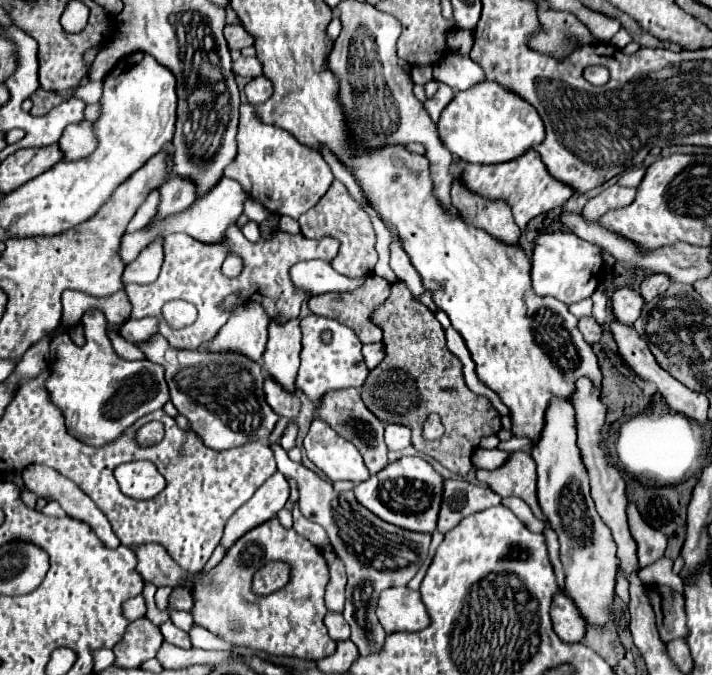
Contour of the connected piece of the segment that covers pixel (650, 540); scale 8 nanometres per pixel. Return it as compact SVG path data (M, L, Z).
M629 502L627 506L627 514L629 514L629 528L631 528L631 536L637 542L637 558L639 558L639 568L645 568L649 564L653 564L655 560L659 560L665 552L667 540L665 534L651 528L649 524L645 524L641 512L637 510L637 506L633 502Z

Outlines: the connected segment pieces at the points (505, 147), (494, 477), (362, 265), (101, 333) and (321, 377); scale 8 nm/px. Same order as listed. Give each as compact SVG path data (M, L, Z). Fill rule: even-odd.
M489 80L457 92L451 104L443 110L437 128L453 156L475 164L501 164L515 160L545 140L545 126L539 112L509 88Z
M513 452L511 458L497 470L477 470L477 480L485 482L499 496L517 496L529 504L539 520L547 520L539 508L535 492L535 460L529 452Z
M335 180L329 188L329 192L309 210L299 218L299 226L301 226L301 234L305 238L335 238L339 240L339 254L331 260L331 266L347 276L347 278L363 278L367 272L373 270L375 262L377 262L377 250L375 250L375 242L377 242L377 234L373 230L371 218L369 214L363 210L363 206L359 202L355 202L347 188Z
M99 308L85 310L81 324L87 338L83 348L69 342L69 338L51 342L51 374L45 380L45 390L61 410L69 434L89 446L105 446L117 440L141 416L161 410L169 402L169 388L159 364L149 360L129 362L115 354L107 338L107 318Z
M309 314L307 318L303 318L301 366L295 378L297 390L301 390L313 404L319 404L327 392L345 390L345 388L361 388L367 374L369 374L369 368L365 366L365 360L361 354L361 342L357 334L353 334L347 326L331 318L323 318L315 314ZM325 330L331 332L329 342L323 342L321 338Z

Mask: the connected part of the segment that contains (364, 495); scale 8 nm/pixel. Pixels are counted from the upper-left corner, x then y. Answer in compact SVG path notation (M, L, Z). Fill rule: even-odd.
M403 456L393 464L387 464L369 480L357 484L355 496L365 508L369 508L385 522L391 522L399 528L407 528L413 532L433 534L437 528L437 516L443 500L443 476L437 474L427 460Z

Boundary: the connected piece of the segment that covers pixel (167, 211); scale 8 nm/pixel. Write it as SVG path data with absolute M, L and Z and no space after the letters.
M173 176L169 182L165 182L159 188L159 210L157 210L155 218L147 224L147 228L163 218L169 218L169 216L185 210L189 204L193 204L193 186L185 184L185 180L177 180L177 176Z

